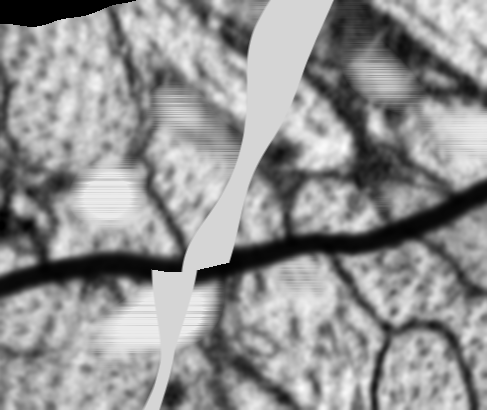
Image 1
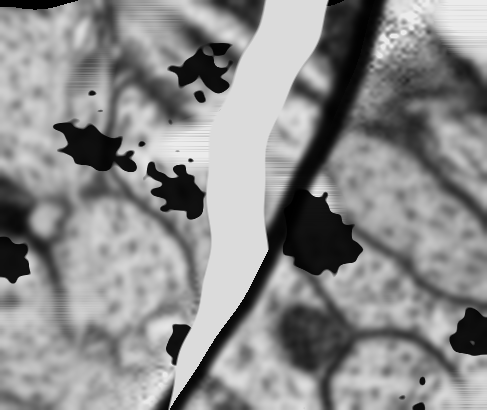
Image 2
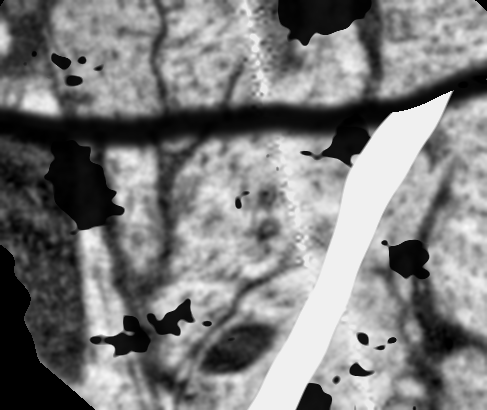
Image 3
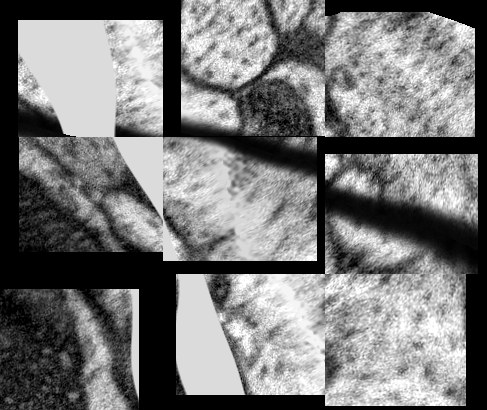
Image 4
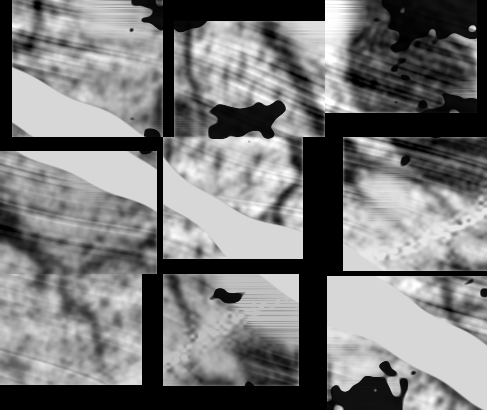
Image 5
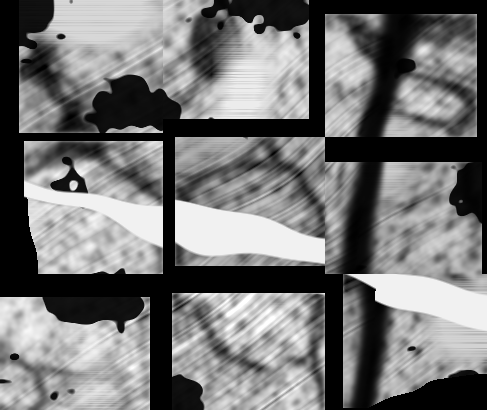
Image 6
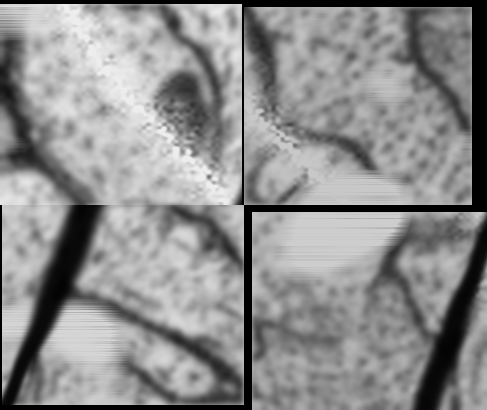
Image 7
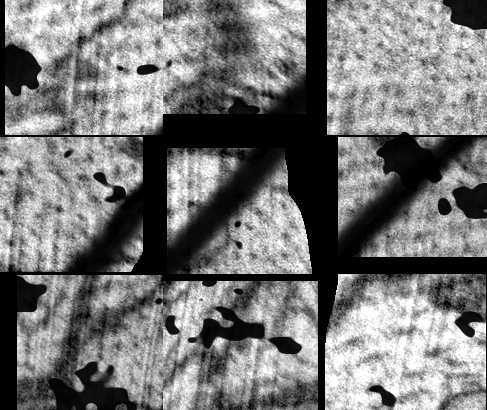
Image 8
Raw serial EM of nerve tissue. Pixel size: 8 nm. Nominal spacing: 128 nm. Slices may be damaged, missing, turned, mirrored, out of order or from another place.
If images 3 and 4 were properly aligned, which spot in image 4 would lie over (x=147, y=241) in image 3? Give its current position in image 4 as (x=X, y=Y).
(x=236, y=324)

